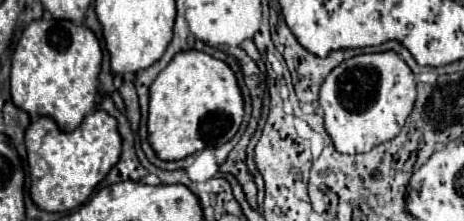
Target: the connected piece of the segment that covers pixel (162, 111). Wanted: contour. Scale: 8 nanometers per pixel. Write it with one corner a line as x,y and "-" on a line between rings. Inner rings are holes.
178,52
170,64
158,74
158,78
150,86
150,110
148,110
148,140
156,154
162,160
182,160
198,150
204,150
208,146
220,146
228,142
236,130
240,128
242,116
244,116
244,102
242,92
238,86
238,80
232,72
232,68
212,58
206,52

